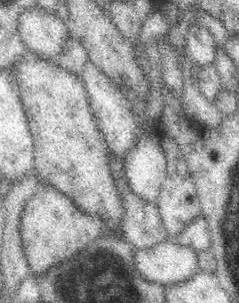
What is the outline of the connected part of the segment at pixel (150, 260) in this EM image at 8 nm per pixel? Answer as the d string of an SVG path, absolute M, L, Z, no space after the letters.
M166 239L146 251L138 249L136 269L156 283L180 283L196 275L199 258L191 247Z

